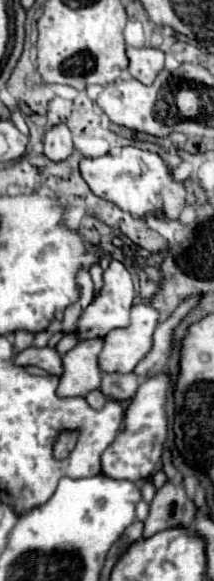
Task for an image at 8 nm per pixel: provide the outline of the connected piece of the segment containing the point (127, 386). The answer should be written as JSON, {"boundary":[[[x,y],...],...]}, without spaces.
{"boundary":[[[103,373],[101,381],[101,391],[111,399],[117,401],[127,401],[137,393],[139,387],[139,377],[135,373]]]}

